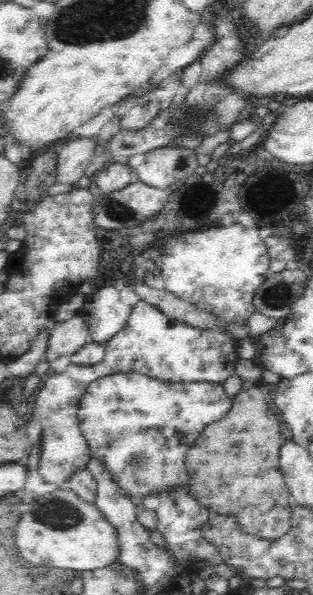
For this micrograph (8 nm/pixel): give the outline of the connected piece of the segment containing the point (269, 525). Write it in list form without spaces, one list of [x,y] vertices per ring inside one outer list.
[[[265,384],[247,385],[232,398],[228,413],[204,427],[186,453],[185,465],[189,475],[186,485],[192,498],[210,515],[234,516],[244,534],[274,541],[286,535],[291,528],[291,495],[279,468],[280,448],[286,442],[280,429],[282,420],[272,406],[272,392]]]

